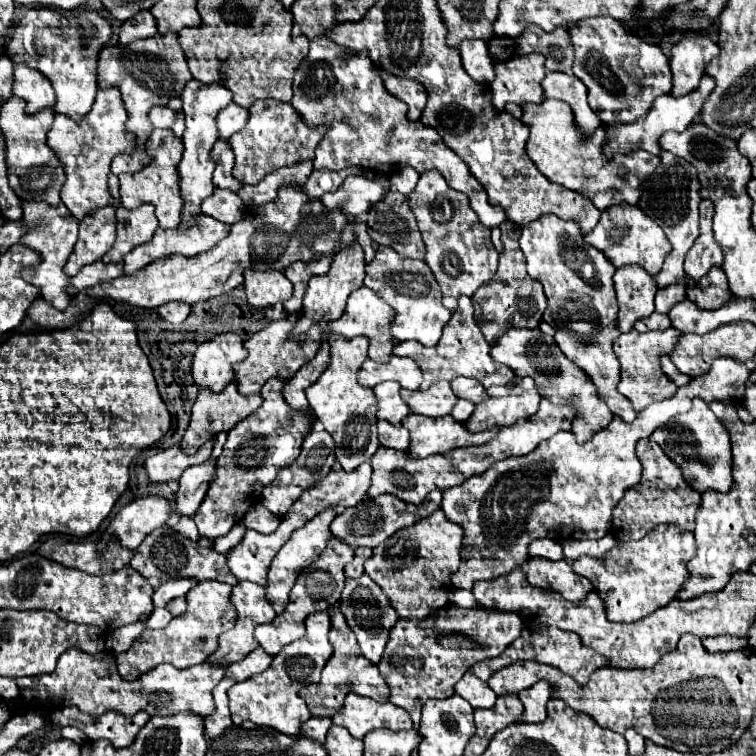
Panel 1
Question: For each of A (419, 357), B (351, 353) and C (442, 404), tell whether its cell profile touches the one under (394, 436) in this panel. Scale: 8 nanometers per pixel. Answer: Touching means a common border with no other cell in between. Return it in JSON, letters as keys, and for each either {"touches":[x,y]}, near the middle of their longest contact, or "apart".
{"A":"apart","B":{"touches":[377,433]},"C":"apart"}

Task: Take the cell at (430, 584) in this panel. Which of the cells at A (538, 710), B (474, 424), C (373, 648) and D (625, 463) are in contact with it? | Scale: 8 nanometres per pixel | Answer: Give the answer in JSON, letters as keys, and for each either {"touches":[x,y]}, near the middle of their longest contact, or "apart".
{"A":"apart","B":"apart","C":{"touches":[383,593]},"D":{"touches":[461,544]}}

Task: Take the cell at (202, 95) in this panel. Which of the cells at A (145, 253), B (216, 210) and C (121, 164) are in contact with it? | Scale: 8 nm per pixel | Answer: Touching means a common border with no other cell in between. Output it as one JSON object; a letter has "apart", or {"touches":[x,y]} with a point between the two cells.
{"A":{"touches":[189,226]},"B":{"touches":[204,199]},"C":{"touches":[183,87]}}

